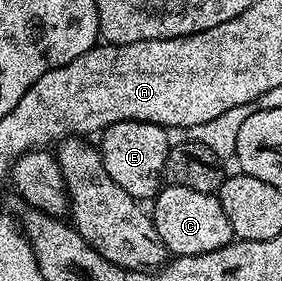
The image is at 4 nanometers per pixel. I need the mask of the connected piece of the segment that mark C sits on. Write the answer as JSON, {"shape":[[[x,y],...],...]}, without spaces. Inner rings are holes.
{"shape":[[[166,184],[152,202],[151,216],[159,239],[163,239],[166,250],[178,257],[203,255],[235,240],[233,228],[223,211],[221,200],[211,193],[191,191],[191,187]]]}

